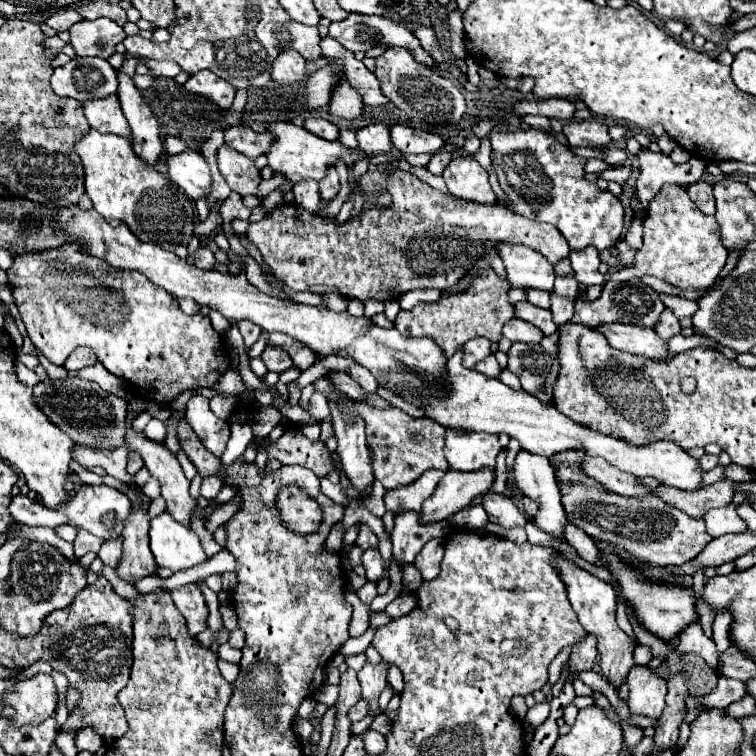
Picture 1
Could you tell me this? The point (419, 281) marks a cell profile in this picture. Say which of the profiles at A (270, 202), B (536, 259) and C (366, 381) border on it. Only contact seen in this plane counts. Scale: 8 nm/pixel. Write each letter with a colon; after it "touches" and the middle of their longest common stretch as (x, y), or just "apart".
A: touches (274, 208)
B: touches (531, 248)
C: apart

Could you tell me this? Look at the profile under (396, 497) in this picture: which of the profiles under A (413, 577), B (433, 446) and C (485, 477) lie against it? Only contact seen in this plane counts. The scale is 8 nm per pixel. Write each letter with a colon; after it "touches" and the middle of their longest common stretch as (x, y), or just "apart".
A: apart
B: touches (418, 478)
C: touches (432, 492)

